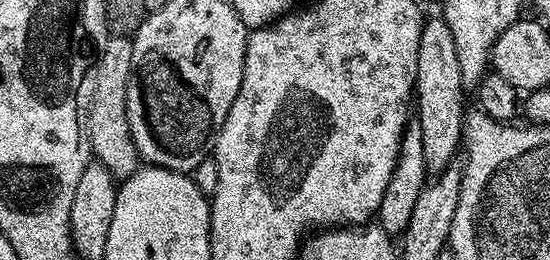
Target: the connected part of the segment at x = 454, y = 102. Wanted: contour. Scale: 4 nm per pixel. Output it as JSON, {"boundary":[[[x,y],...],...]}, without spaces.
{"boundary":[[[443,17],[425,18],[422,35],[418,41],[418,69],[416,70],[416,89],[414,92],[414,119],[422,129],[422,161],[425,162],[427,174],[435,177],[441,175],[453,164],[452,157],[461,148],[464,133],[464,94],[466,88],[462,73],[458,73],[458,53],[454,50],[454,37],[450,34],[450,25]]]}

